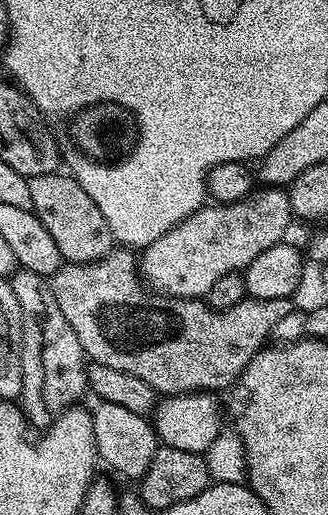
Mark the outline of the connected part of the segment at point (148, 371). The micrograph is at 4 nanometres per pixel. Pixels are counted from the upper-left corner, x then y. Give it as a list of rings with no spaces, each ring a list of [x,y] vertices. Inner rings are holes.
[[[115,248],[97,262],[75,262],[62,265],[51,279],[53,295],[63,308],[79,344],[83,344],[86,359],[107,368],[119,368],[147,380],[158,395],[186,394],[189,391],[228,391],[251,360],[270,341],[275,324],[287,312],[295,309],[287,298],[259,300],[246,296],[235,308],[212,310],[208,302],[196,298],[172,298],[158,294],[143,281],[139,262],[129,248]]]

